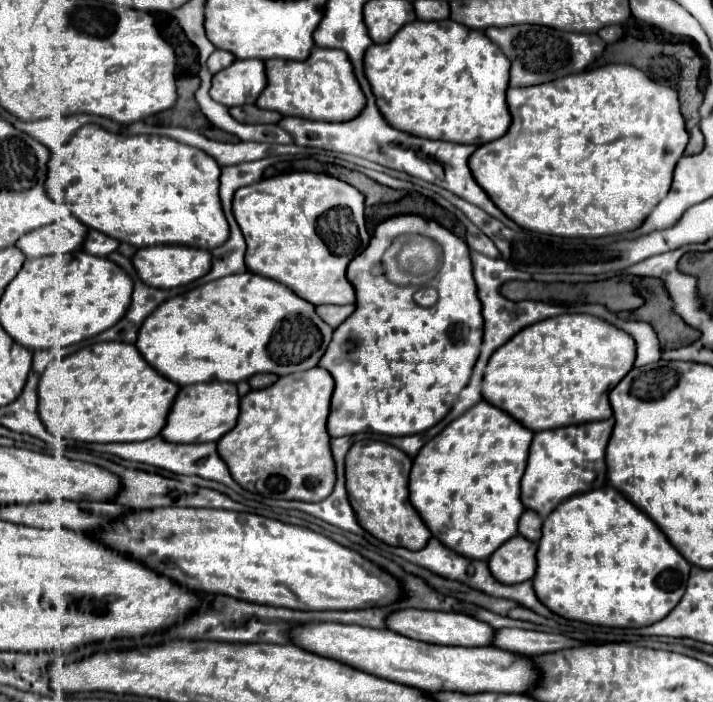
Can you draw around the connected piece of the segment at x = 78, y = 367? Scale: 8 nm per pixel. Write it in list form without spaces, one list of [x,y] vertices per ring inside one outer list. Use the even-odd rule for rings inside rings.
[[[98,342],[54,360],[38,382],[38,416],[58,438],[80,442],[132,442],[158,436],[178,386],[148,366],[134,344]]]

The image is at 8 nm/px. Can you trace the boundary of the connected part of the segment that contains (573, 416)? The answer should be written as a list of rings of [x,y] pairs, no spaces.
[[[562,314],[524,328],[490,356],[484,372],[482,396],[532,432],[608,420],[612,416],[608,392],[628,374],[634,356],[636,344],[626,332],[590,314]]]

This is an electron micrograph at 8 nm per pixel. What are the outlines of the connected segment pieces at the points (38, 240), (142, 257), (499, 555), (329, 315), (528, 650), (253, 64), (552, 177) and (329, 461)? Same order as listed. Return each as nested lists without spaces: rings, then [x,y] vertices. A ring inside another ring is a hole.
[[[74,216],[60,220],[24,234],[16,246],[26,258],[40,258],[48,254],[68,254],[82,248],[88,228],[80,224]]]
[[[150,246],[150,248],[136,250],[136,254],[132,256],[132,264],[134,264],[134,270],[138,272],[138,278],[144,284],[152,288],[178,288],[208,274],[210,252],[190,248],[190,246]]]
[[[514,536],[488,558],[488,568],[502,584],[520,584],[534,576],[536,550],[538,546],[534,542]]]
[[[316,306],[316,314],[332,328],[338,328],[354,312],[354,308],[356,306]]]
[[[500,628],[492,638],[492,646],[500,650],[510,650],[514,654],[526,654],[526,656],[556,652],[556,650],[572,648],[580,644],[582,642],[570,640],[562,634],[546,634],[546,632],[520,630],[520,628]]]
[[[234,60],[228,68],[212,76],[212,100],[232,108],[254,104],[266,86],[264,62],[260,60]]]
[[[606,64],[596,68],[589,68],[580,74],[570,74],[546,84],[526,87],[509,87],[506,92],[508,110],[512,114],[512,124],[508,132],[484,146],[480,146],[470,156],[470,170],[474,180],[484,188],[488,198],[518,226],[526,230],[534,230],[540,234],[552,234],[552,236],[564,236],[564,238],[592,238],[592,236],[610,236],[610,234],[622,234],[636,230],[646,216],[656,208],[656,204],[662,200],[664,194],[668,194],[672,184],[672,172],[676,162],[686,150],[688,144],[688,132],[684,128],[684,118],[680,114],[678,94],[676,90],[652,82],[642,70],[630,66],[630,64]]]
[[[310,368],[308,372],[296,372],[292,376],[280,378],[276,384],[250,390],[240,400],[240,416],[236,426],[226,432],[216,444],[218,454],[226,462],[232,478],[250,492],[258,492],[276,500],[302,500],[320,502],[330,496],[336,474],[334,458],[330,452],[330,436],[326,432],[326,418],[330,408],[330,396],[334,390],[334,380],[324,368]]]

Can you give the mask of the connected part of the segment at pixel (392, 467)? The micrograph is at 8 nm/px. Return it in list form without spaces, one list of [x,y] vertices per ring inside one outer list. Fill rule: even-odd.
[[[362,440],[352,444],[346,456],[346,490],[350,506],[360,526],[374,538],[390,544],[404,546],[408,550],[422,550],[430,540],[430,532],[420,524],[418,512],[408,500],[408,474],[412,460],[398,448],[378,442]]]

